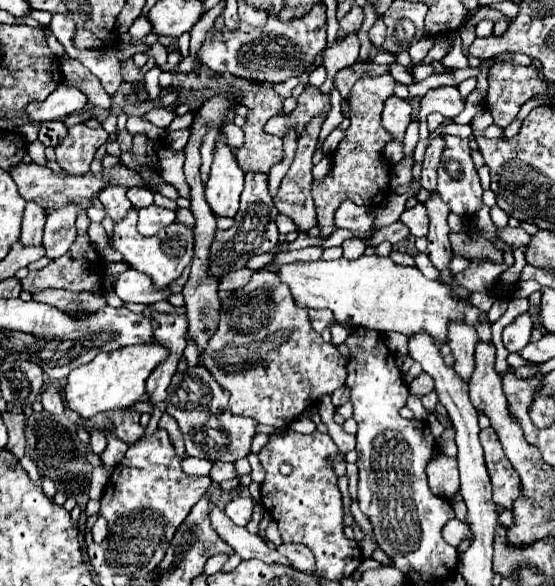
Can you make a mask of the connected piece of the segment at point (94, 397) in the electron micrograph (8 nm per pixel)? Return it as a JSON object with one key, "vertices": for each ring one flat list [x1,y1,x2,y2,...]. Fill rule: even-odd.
{"vertices":[[157,340,139,346,123,346,107,354,97,354,91,362,71,370,67,376,65,400,69,408,83,418,93,418,95,414,107,410,129,408,145,394,145,380,155,370,155,366,163,362,163,358,167,358,167,350]]}

